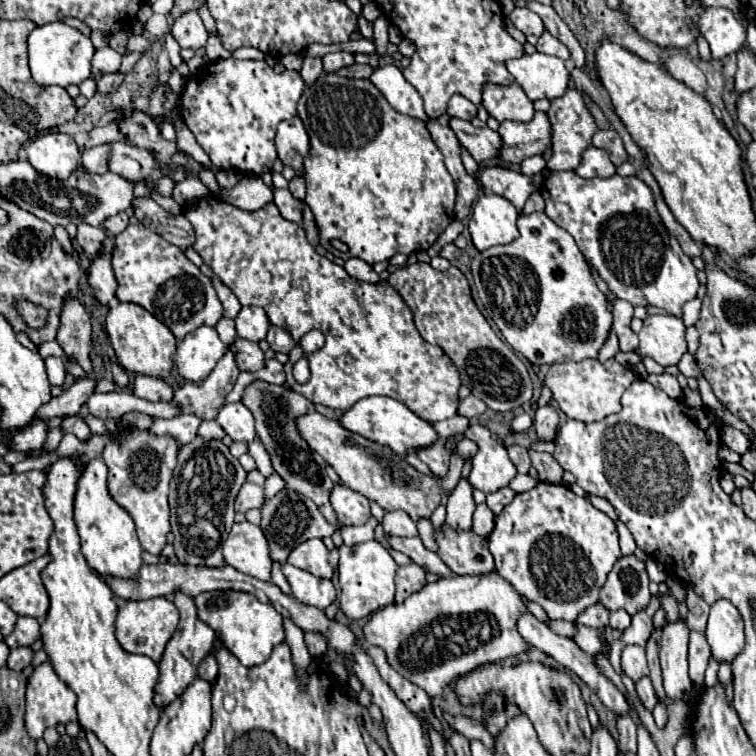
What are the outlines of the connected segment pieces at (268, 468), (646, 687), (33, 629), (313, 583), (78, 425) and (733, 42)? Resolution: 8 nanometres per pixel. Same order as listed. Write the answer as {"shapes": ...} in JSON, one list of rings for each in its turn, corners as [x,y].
{"shapes":[[[[252,440],[250,442],[250,456],[256,460],[258,464],[258,470],[264,474],[264,476],[270,476],[272,474],[272,462],[270,462],[270,456],[268,456],[268,450],[264,448],[264,444],[260,444],[260,440]]],[[[650,678],[638,680],[638,682],[636,682],[636,692],[638,692],[638,698],[640,698],[640,702],[644,704],[644,708],[646,708],[646,710],[654,710],[658,698],[656,698],[656,694],[654,694],[654,688],[652,688]]],[[[20,616],[12,634],[8,638],[4,638],[4,642],[10,648],[30,646],[38,636],[40,636],[40,622],[36,618],[30,618],[30,616]]],[[[284,564],[282,568],[286,580],[290,582],[292,586],[292,592],[294,592],[294,598],[300,600],[302,604],[308,604],[308,606],[316,606],[320,610],[328,608],[330,604],[334,604],[336,600],[336,590],[334,590],[334,584],[330,580],[324,580],[324,578],[316,578],[312,576],[310,572],[306,570],[300,570],[292,564]]],[[[68,416],[64,422],[62,422],[62,432],[72,432],[76,434],[80,440],[88,440],[92,434],[90,434],[90,428],[86,426],[86,422],[82,422],[78,416]]],[[[706,8],[698,20],[698,30],[710,44],[716,60],[742,48],[746,40],[746,30],[728,8]]]]}

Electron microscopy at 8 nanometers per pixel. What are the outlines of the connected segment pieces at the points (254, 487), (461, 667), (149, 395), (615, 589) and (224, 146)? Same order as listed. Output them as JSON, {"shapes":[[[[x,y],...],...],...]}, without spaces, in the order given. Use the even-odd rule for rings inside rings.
{"shapes":[[[[246,482],[236,498],[236,510],[238,512],[248,512],[252,508],[262,508],[264,504],[264,488],[258,484]]],[[[496,570],[484,576],[456,576],[442,578],[434,584],[428,584],[422,592],[408,596],[400,606],[390,604],[370,616],[364,626],[364,636],[370,644],[376,644],[386,650],[390,666],[406,676],[410,682],[426,690],[428,696],[442,694],[442,688],[456,680],[460,674],[468,674],[480,664],[498,662],[504,658],[518,656],[530,650],[530,644],[524,644],[524,638],[518,632],[518,618],[528,612],[524,596],[520,596],[512,584],[508,584]]],[[[136,376],[132,384],[132,392],[152,402],[168,402],[174,396],[174,388],[166,380],[152,376]]],[[[634,554],[622,556],[610,570],[598,602],[608,612],[626,610],[630,616],[634,616],[650,604],[652,594],[648,584],[650,580],[644,562],[640,562]]],[[[228,58],[206,64],[184,84],[180,116],[218,170],[232,168],[260,176],[272,170],[276,160],[276,126],[296,116],[296,102],[302,90],[304,80],[294,70],[274,74],[266,62]]]]}

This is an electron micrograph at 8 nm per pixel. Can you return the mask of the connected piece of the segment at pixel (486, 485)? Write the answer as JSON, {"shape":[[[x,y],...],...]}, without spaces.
{"shape":[[[472,424],[466,430],[466,438],[474,440],[480,448],[472,458],[472,472],[468,476],[470,484],[484,494],[492,494],[508,486],[516,476],[516,466],[508,458],[506,448],[498,440],[494,440],[488,428],[482,424]]]}

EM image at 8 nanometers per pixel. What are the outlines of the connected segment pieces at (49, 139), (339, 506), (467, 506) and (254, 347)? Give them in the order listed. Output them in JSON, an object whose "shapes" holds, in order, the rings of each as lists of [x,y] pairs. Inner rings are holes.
{"shapes":[[[[48,132],[26,146],[28,162],[50,178],[66,180],[80,164],[80,152],[70,134]]],[[[334,486],[330,494],[332,508],[336,510],[338,522],[346,526],[362,526],[370,518],[370,502],[366,496],[360,496],[358,492],[352,492],[346,486]]],[[[460,478],[460,484],[448,496],[448,516],[446,522],[456,530],[468,530],[472,526],[472,512],[476,508],[472,500],[472,486],[466,478]]],[[[236,338],[234,344],[236,344],[236,364],[240,370],[256,372],[256,370],[264,368],[266,358],[264,358],[264,352],[260,350],[260,346],[256,342]]]]}

